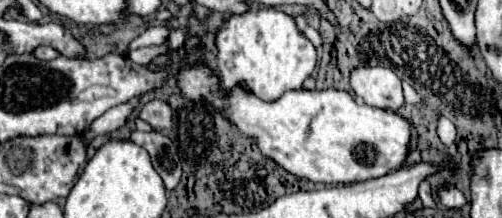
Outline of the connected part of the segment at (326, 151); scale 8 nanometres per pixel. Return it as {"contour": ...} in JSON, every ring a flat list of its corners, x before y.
{"contour":[[185,66,177,84,185,98,205,98,223,110,235,126,255,138,259,150,283,166,289,174,319,184,351,184,381,178,399,170,409,158,411,124,381,108,357,104,343,90,291,90,275,102,263,102,245,88,237,86,231,94,221,96,219,78,205,66]]}

